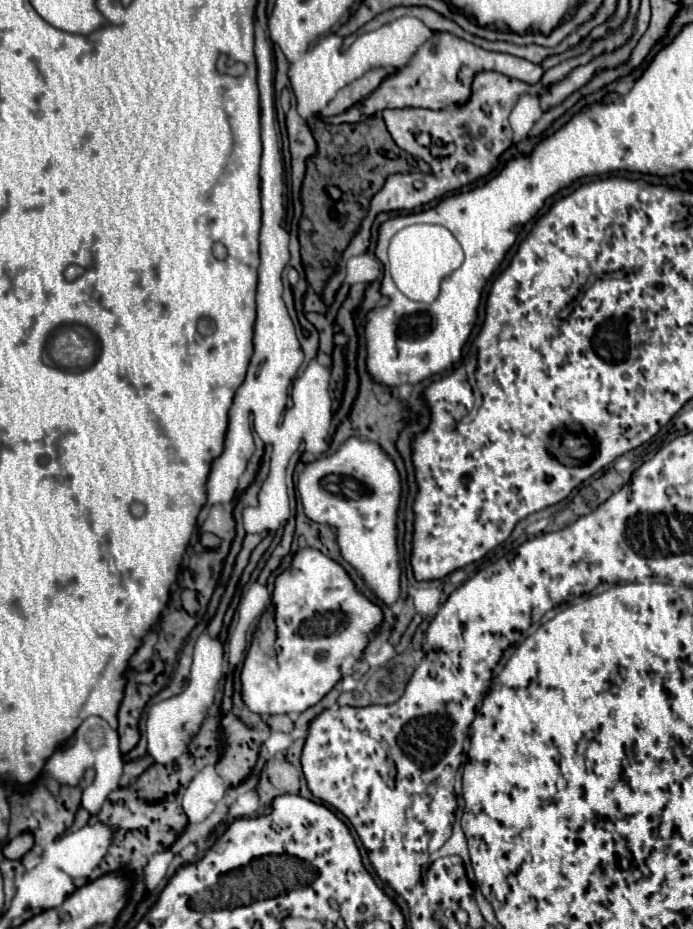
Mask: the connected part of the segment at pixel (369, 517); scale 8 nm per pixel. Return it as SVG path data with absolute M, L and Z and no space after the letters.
M349 438L341 448L305 466L297 490L305 514L315 522L337 528L337 542L343 558L355 566L377 597L391 607L401 593L399 550L397 550L397 510L401 502L401 476L389 454L371 440Z

